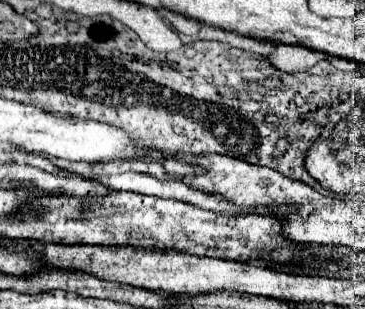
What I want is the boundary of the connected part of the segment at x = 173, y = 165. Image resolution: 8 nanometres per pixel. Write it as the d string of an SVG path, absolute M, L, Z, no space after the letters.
M163 160L163 164L165 164L165 170L167 170L167 172L173 172L173 176L179 176L179 174L195 174L195 172L199 172L197 168L189 166L189 164L183 164L183 162L179 162L179 160Z

